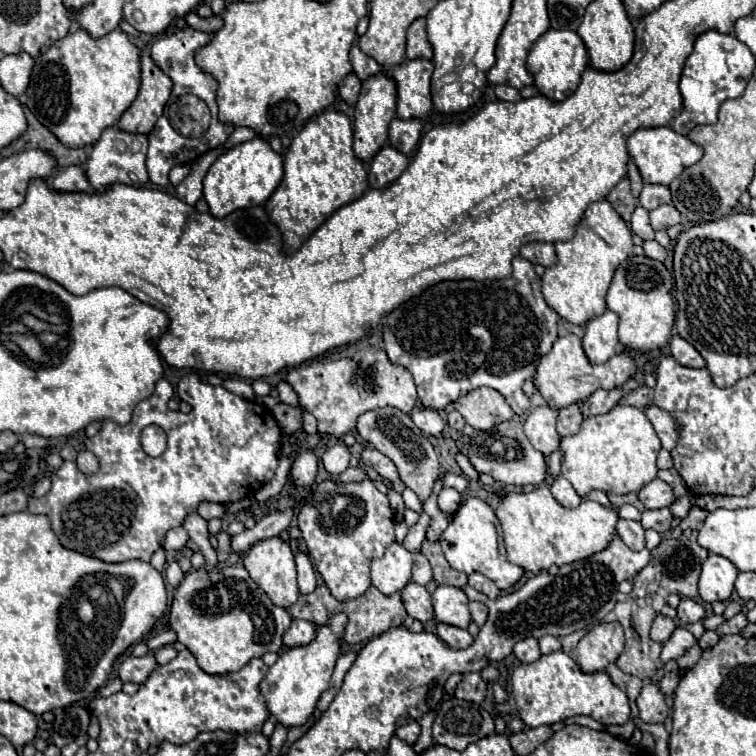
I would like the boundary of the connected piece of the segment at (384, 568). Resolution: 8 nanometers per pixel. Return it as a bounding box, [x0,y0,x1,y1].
[372,542,412,594]

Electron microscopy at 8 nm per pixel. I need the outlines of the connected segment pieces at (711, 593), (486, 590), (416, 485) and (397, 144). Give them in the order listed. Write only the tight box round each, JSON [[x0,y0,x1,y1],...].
[[700,554,738,602],[468,572,500,598],[356,406,440,502],[390,118,422,154]]

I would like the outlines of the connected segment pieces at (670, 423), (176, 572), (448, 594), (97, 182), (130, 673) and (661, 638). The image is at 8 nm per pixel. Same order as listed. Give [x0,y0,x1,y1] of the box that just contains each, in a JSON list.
[[646,406,678,452],[166,562,184,588],[432,586,472,628],[86,128,148,194],[118,654,158,684],[650,614,676,644]]

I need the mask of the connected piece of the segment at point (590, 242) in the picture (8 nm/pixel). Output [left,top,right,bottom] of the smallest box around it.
[542,200,632,326]

